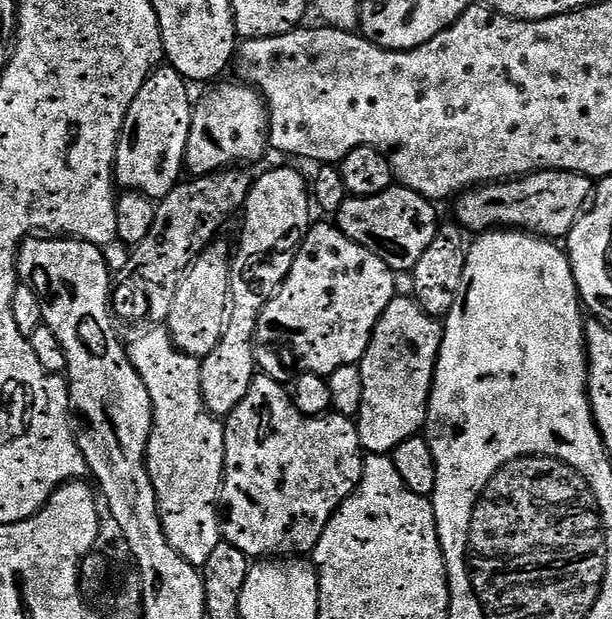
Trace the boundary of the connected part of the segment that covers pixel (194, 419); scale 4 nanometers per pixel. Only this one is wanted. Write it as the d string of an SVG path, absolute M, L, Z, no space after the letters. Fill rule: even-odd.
M149 329L127 350L131 365L143 377L147 393L151 393L153 406L153 432L149 438L149 476L155 485L157 504L161 510L161 524L167 541L192 567L204 568L208 557L221 543L222 520L219 518L221 482L225 479L225 424L205 408L201 392L201 359L181 351L173 343L172 336L165 329Z

